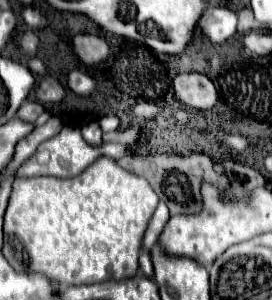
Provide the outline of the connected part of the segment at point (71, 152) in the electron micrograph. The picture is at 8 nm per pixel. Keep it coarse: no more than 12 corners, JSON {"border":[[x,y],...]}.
{"border":[[78,127],[40,143],[16,175],[74,177],[112,143],[88,145]]}

